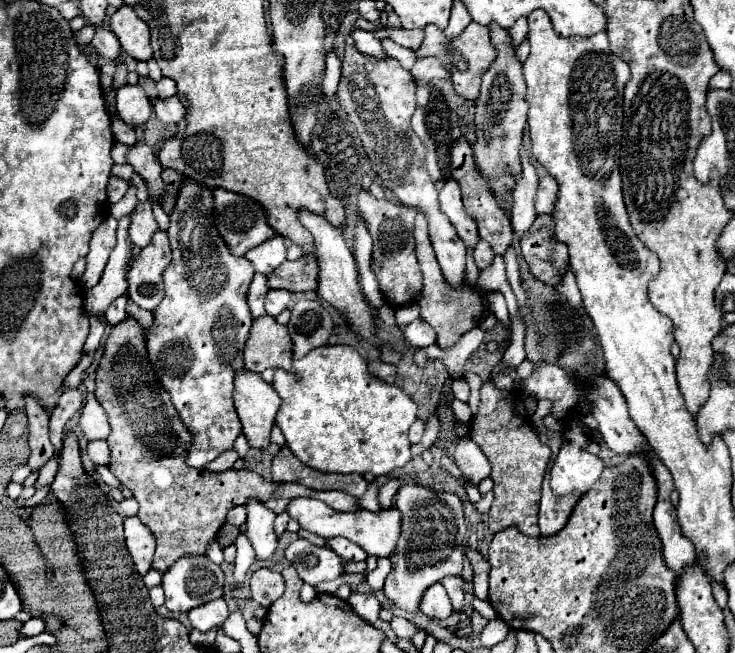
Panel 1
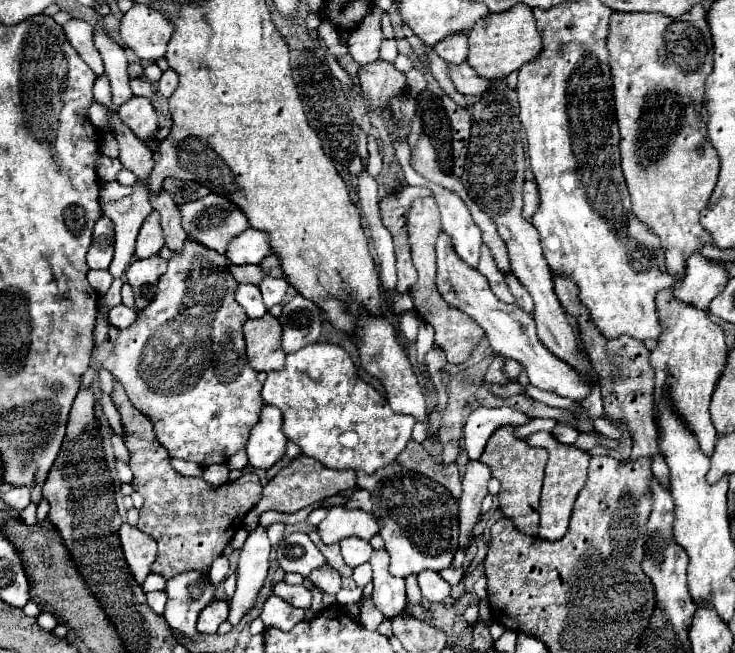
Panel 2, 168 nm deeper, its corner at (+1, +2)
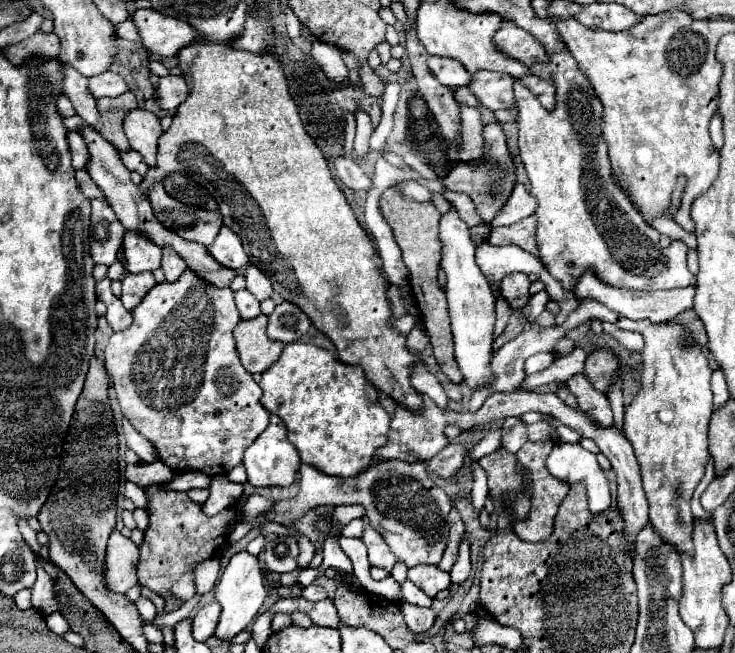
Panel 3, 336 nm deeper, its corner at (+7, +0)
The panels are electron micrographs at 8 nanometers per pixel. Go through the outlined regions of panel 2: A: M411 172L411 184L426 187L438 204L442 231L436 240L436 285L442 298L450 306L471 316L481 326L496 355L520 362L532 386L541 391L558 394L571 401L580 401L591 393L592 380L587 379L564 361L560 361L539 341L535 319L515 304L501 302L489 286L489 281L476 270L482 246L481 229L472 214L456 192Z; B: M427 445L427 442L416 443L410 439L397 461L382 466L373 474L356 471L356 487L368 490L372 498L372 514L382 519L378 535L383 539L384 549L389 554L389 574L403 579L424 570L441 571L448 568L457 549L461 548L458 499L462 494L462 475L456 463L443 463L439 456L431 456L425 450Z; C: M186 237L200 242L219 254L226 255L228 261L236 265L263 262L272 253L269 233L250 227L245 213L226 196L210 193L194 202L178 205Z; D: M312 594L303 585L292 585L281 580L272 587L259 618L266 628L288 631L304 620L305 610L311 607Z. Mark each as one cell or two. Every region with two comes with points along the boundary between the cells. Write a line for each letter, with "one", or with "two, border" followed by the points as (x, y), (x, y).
A: two, border (442, 231), (450, 238), (455, 253), (475, 269)
B: two, border (397, 461), (403, 466), (409, 469), (412, 468), (440, 483), (457, 499)
C: two, border (249, 228), (238, 233), (230, 241), (226, 254)
D: two, border (271, 592), (274, 592), (292, 606), (305, 609)

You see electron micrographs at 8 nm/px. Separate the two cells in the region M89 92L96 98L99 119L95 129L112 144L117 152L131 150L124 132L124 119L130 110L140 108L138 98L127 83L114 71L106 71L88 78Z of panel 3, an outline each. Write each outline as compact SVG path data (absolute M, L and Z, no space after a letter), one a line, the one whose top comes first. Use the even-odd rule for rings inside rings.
M106 71L88 78L89 92L94 98L117 97L130 91L127 83L114 71Z
M127 91L117 97L96 99L99 119L95 129L98 135L108 140L117 152L127 152L132 149L126 138L123 122L128 112L140 108L139 105L138 98L132 91Z

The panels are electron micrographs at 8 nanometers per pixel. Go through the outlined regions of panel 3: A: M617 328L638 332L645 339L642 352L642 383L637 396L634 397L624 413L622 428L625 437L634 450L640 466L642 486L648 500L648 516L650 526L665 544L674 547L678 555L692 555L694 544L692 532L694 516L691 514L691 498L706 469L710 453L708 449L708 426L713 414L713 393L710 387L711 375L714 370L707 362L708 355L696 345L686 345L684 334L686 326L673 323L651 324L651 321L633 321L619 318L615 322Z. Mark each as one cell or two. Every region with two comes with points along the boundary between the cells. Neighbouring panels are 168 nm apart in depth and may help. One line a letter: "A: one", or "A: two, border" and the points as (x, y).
A: one

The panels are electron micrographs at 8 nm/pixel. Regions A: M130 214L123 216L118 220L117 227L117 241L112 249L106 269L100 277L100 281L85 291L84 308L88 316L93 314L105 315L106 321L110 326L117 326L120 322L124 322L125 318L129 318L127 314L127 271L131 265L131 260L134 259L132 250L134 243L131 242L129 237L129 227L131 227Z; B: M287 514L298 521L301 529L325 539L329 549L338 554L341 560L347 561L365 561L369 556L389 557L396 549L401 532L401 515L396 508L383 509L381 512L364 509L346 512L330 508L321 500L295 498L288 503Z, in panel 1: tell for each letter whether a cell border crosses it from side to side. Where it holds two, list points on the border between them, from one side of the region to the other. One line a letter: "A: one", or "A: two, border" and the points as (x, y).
A: two, border (125, 296), (118, 296), (105, 310), (105, 314)
B: two, border (326, 540), (342, 536), (357, 543), (369, 555)

